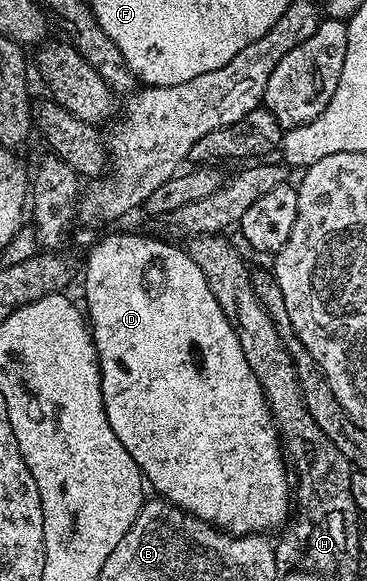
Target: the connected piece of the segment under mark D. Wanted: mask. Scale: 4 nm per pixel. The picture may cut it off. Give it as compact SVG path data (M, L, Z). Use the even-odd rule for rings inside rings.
M110 234L103 242L98 242L94 246L94 251L90 254L90 259L86 262L86 306L85 313L88 315L88 325L94 335L94 346L98 350L98 367L102 369L102 399L104 400L104 408L108 416L108 424L112 428L112 432L116 432L116 436L120 440L120 444L124 444L124 448L128 448L128 452L136 460L136 464L142 469L143 479L147 483L150 482L155 486L157 493L165 498L167 502L174 506L179 506L181 510L187 510L189 514L195 514L200 520L209 522L211 526L226 531L227 534L241 536L243 534L260 534L265 535L266 530L281 531L287 525L288 519L292 514L292 478L288 473L288 462L284 457L284 442L280 437L278 423L274 421L274 415L270 413L270 406L266 402L266 393L263 392L261 384L252 368L248 364L248 360L244 356L244 348L240 346L240 340L234 331L234 325L228 320L228 316L222 310L220 304L216 300L216 296L212 292L212 288L208 284L208 280L204 276L204 272L200 272L200 268L186 253L185 249L169 246L166 242L161 242L158 238L145 238L142 234Z

